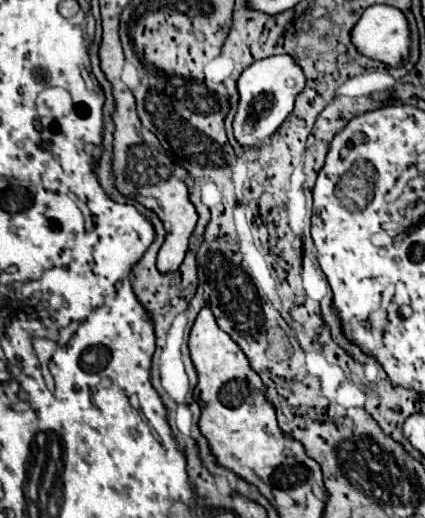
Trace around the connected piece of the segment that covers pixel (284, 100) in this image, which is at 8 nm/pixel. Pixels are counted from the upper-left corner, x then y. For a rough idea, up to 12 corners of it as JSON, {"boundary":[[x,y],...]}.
{"boundary":[[288,54],[238,78],[234,136],[256,146],[292,112],[306,76]]}

